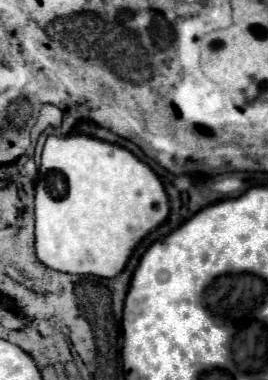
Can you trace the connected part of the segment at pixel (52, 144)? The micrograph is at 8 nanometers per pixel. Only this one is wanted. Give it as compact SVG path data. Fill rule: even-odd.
M84 134L48 136L36 182L36 254L38 260L58 272L118 276L136 244L168 216L168 196L152 168L130 150Z

